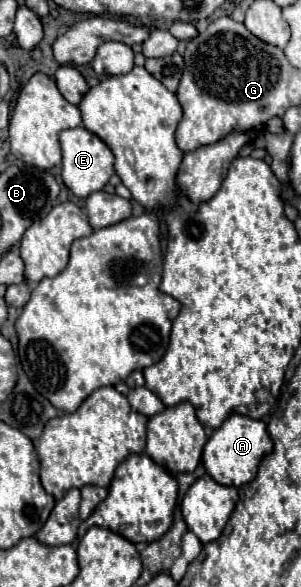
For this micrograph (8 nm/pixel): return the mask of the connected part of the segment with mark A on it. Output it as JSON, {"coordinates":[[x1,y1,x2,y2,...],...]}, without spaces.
{"coordinates":[[230,415,222,423,222,427,216,429,214,435,208,439,202,453,202,461,214,481,218,481,220,485,240,487,256,477,260,459,264,459,268,451,272,451,272,439,268,439,268,429,264,421,244,415]]}

